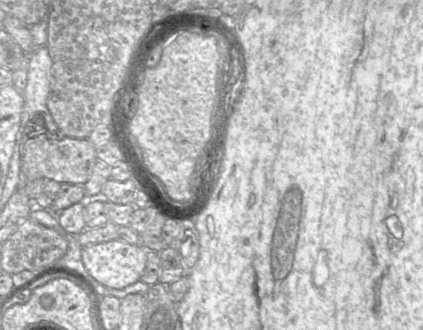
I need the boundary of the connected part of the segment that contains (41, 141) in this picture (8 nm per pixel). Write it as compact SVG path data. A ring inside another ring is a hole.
M46 135L28 140L22 147L22 172L26 181L34 178L48 178L60 184L84 185L98 162L96 149L88 139L65 137L54 141Z

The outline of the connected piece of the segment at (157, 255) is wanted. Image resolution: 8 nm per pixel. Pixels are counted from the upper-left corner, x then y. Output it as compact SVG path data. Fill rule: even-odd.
M174 248L160 251L147 251L147 271L155 271L158 283L171 284L184 275L184 263Z

